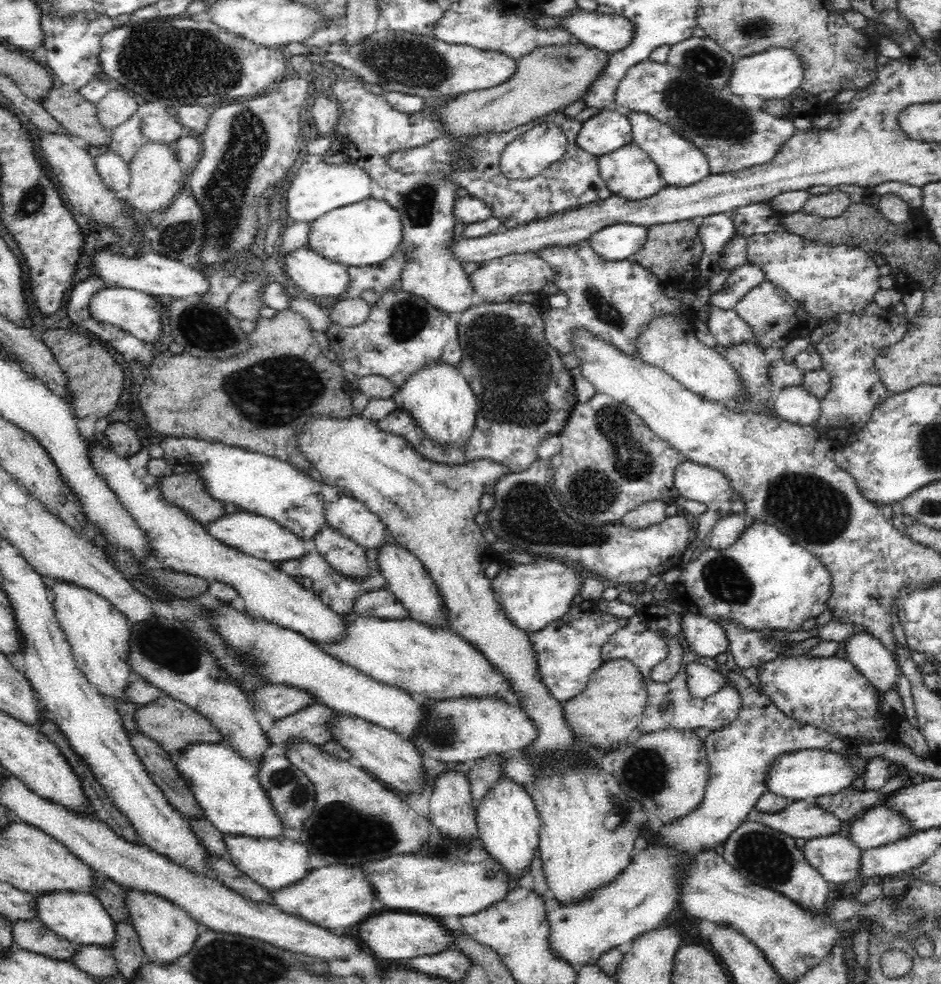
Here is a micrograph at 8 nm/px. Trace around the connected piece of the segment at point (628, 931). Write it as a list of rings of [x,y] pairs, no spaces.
[[[692,663],[686,667],[686,674],[694,697],[710,697],[727,686],[734,688],[741,698],[738,716],[730,724],[710,731],[703,740],[709,779],[698,808],[670,824],[660,824],[650,844],[634,854],[616,880],[569,903],[548,896],[546,910],[553,951],[574,967],[596,963],[604,952],[632,942],[634,937],[666,920],[682,898],[685,864],[704,852],[715,851],[747,821],[758,800],[770,790],[769,775],[774,760],[788,752],[804,749],[830,749],[843,753],[848,750],[847,741],[790,718],[739,670],[722,674],[712,667]]]

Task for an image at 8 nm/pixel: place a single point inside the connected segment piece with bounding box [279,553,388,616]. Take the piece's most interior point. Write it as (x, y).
(339, 592)

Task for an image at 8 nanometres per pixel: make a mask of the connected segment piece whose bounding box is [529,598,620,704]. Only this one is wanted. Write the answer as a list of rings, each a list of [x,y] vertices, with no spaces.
[[[584,598],[560,620],[541,631],[529,632],[530,641],[537,652],[542,681],[560,703],[573,699],[586,688],[592,673],[602,666],[601,652],[604,644],[620,628],[616,619],[604,620],[604,616],[594,610],[600,610],[596,600]]]

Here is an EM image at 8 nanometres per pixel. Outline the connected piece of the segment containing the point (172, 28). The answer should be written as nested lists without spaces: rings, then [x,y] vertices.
[[[183,18],[146,19],[136,26],[115,26],[101,40],[99,54],[101,71],[120,82],[120,87],[136,90],[146,100],[160,100],[166,106],[200,103],[218,105],[235,99],[266,94],[291,72],[288,54],[283,48],[256,44],[242,35],[227,31],[212,19],[196,22]]]

